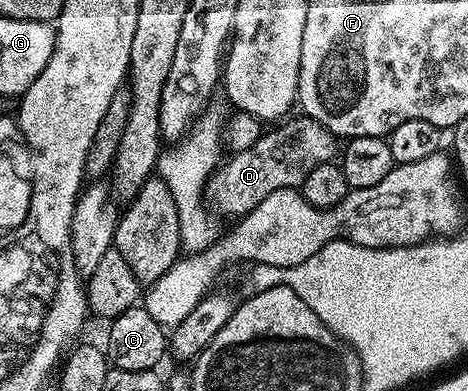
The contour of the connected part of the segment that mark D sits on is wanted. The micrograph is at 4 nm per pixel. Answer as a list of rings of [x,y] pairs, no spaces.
[[[308,117],[293,118],[278,122],[274,126],[277,128],[274,131],[266,130],[261,139],[255,141],[255,145],[251,145],[251,149],[232,152],[228,156],[230,159],[226,158],[218,166],[216,172],[209,176],[203,192],[210,208],[218,207],[223,214],[234,215],[233,217],[245,215],[251,209],[255,209],[255,205],[267,193],[290,186],[289,171],[310,171],[315,165],[330,162],[338,154],[338,136],[319,125],[319,121]]]

